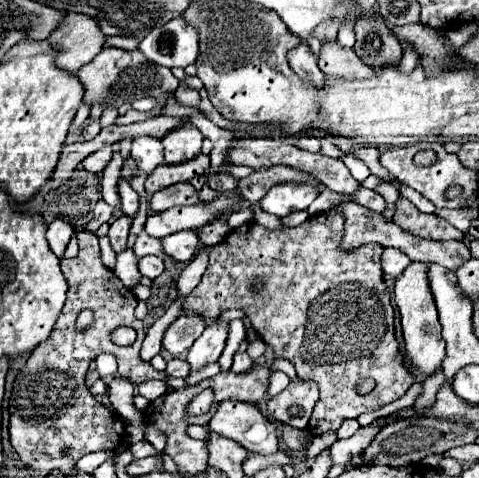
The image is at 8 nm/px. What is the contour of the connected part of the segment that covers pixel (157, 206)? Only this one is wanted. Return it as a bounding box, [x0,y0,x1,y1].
[150,182,200,212]

